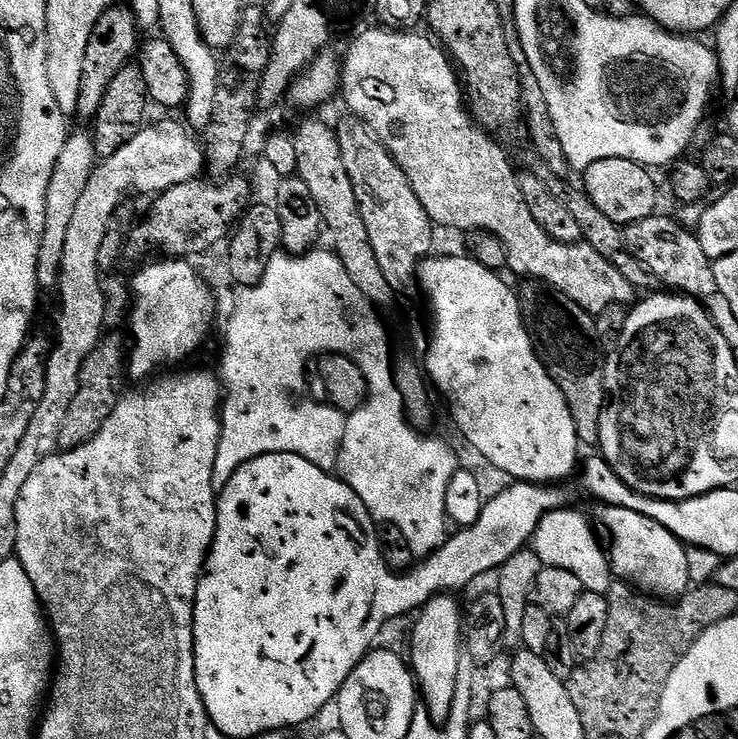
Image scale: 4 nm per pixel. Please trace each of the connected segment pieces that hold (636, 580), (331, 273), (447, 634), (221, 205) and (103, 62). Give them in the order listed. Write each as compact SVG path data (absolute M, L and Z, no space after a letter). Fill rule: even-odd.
M625 508L599 509L600 520L608 527L610 544L610 563L613 577L627 582L633 588L660 602L675 602L688 591L690 581L686 570L688 548L666 526L658 526L642 514Z
M313 250L304 253L302 256L277 254L274 258L270 258L270 266L266 266L266 274L258 283L239 289L240 293L237 294L236 301L232 304L232 317L228 320L228 329L224 332L224 357L220 360L220 372L218 371L219 379L222 381L222 407L220 409L218 456L214 458L214 478L212 481L216 489L219 490L226 486L226 482L230 482L232 475L243 464L250 462L254 458L265 456L266 454L274 454L275 452L298 454L302 458L306 458L306 462L314 462L314 466L318 466L324 472L332 472L335 469L339 479L348 484L350 490L354 490L354 494L358 494L358 498L362 498L362 502L366 506L368 513L372 515L373 520L380 524L398 526L398 530L402 530L403 536L406 537L406 542L410 542L410 550L413 557L427 558L433 552L438 551L450 535L448 511L446 510L446 486L450 486L450 478L454 478L454 474L458 470L456 456L452 453L450 445L443 444L442 441L428 436L432 434L421 434L408 423L408 415L404 413L402 394L398 394L394 360L391 355L388 357L388 336L384 333L383 326L376 320L348 320L347 314L344 313L344 300L340 297L340 291L349 287L346 270L342 266L340 259L336 257L335 251L320 251ZM321 354L350 358L350 362L354 362L354 366L358 366L358 370L362 370L362 378L366 378L366 386L368 387L366 402L357 412L351 413L347 419L345 413L332 407L331 404L327 402L315 404L308 397L308 384L304 381L304 367L307 366L308 359L310 359L310 364L313 358L319 357Z
M441 594L433 600L427 600L424 607L419 609L415 617L416 625L412 628L412 660L410 656L410 667L416 678L416 687L422 697L422 706L427 710L436 722L448 719L455 698L455 687L458 686L459 672L462 669L460 654L462 658L462 608L456 601L457 597L452 594Z
M233 174L219 182L211 178L197 178L170 186L170 190L159 193L153 199L156 201L148 217L144 221L141 219L127 237L127 255L144 256L152 251L160 252L156 254L164 258L193 258L210 251L215 244L223 245L253 199L247 178L240 175Z
M117 6L104 11L94 30L90 30L90 42L86 42L86 54L82 58L82 90L78 94L76 107L77 117L96 117L102 106L102 98L106 98L106 90L110 90L110 82L114 82L114 74L133 63L141 43L142 29L136 23L136 15L131 8Z

